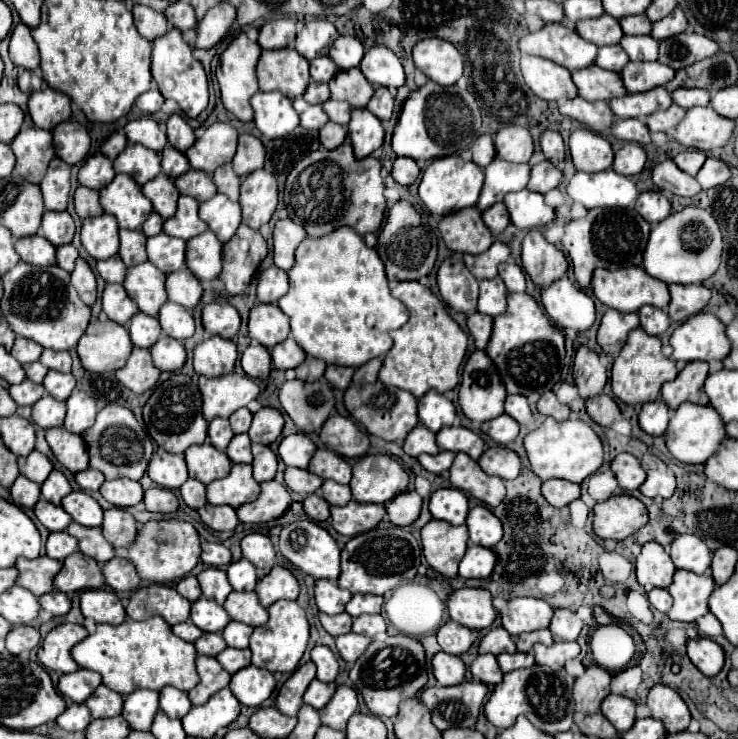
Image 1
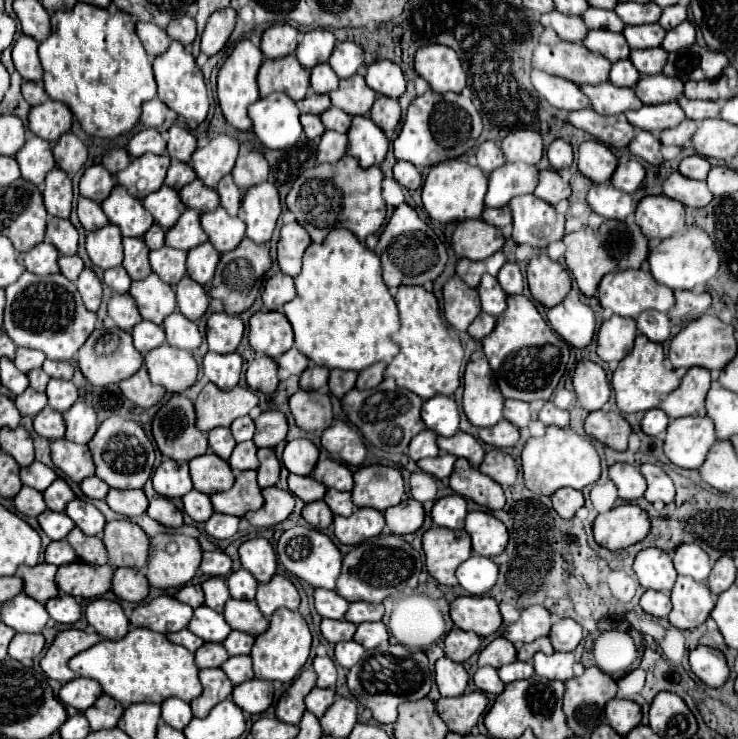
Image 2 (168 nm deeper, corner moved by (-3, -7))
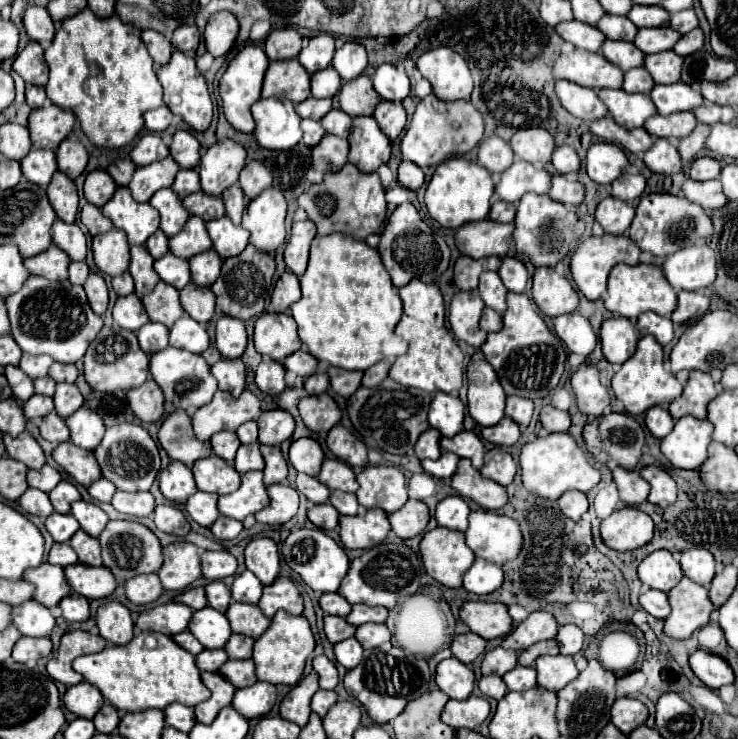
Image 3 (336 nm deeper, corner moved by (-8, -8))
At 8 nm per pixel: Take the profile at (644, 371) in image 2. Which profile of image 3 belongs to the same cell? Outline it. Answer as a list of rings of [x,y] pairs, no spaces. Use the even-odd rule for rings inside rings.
[[[645,335],[645,337],[639,339],[635,355],[631,359],[627,359],[627,363],[623,363],[623,367],[613,375],[611,387],[613,387],[615,397],[619,401],[623,401],[627,413],[631,413],[631,415],[645,413],[653,405],[667,409],[669,403],[673,399],[677,399],[683,391],[683,385],[675,379],[675,375],[665,371],[665,367],[663,367],[663,347],[651,335]]]

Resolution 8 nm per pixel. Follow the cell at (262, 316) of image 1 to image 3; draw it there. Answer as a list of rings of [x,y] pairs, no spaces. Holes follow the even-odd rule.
[[[263,313],[255,321],[255,349],[275,361],[299,351],[297,325],[287,313]]]

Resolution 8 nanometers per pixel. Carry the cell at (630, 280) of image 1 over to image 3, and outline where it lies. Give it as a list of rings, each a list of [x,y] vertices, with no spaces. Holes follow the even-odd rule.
[[[619,263],[609,273],[609,285],[607,285],[607,293],[603,295],[603,301],[611,313],[617,313],[627,319],[635,319],[645,311],[655,311],[659,315],[671,315],[677,307],[677,293],[667,283],[661,267],[643,265],[643,263],[639,265]]]

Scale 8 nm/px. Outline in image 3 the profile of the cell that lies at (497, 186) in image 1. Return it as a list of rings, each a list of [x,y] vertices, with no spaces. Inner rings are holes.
[[[515,161],[499,177],[495,193],[507,203],[517,203],[525,193],[533,191],[545,195],[551,187],[551,175],[527,161]]]

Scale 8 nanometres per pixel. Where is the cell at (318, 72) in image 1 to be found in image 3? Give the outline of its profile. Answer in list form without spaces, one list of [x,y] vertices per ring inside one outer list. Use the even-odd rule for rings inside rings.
[[[327,67],[311,75],[311,95],[313,97],[333,97],[341,87],[341,77],[333,67]]]

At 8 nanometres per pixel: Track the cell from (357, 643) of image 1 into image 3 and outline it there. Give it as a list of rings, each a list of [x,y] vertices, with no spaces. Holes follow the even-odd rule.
[[[355,637],[345,639],[335,645],[335,657],[337,657],[337,663],[341,663],[345,669],[353,669],[359,665],[363,657],[363,647]]]

